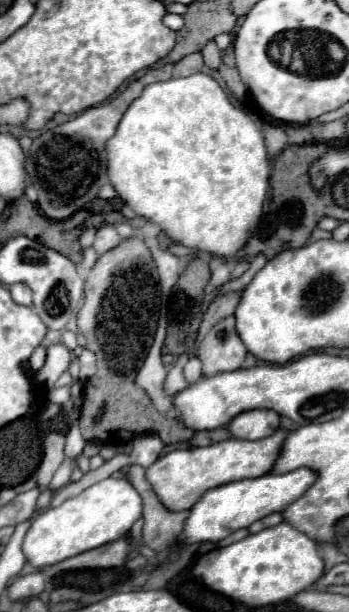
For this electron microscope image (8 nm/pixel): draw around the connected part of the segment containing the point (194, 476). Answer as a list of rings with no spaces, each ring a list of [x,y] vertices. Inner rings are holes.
[[[277,428],[271,436],[261,438],[261,440],[229,438],[229,440],[213,442],[209,446],[173,450],[173,452],[157,458],[147,468],[147,480],[151,482],[153,490],[157,492],[157,496],[169,510],[173,510],[173,512],[189,510],[207,490],[215,488],[215,486],[267,474],[275,466],[275,460],[279,458],[285,438],[287,438],[287,430]],[[191,498],[193,498],[193,502],[191,502]]]

